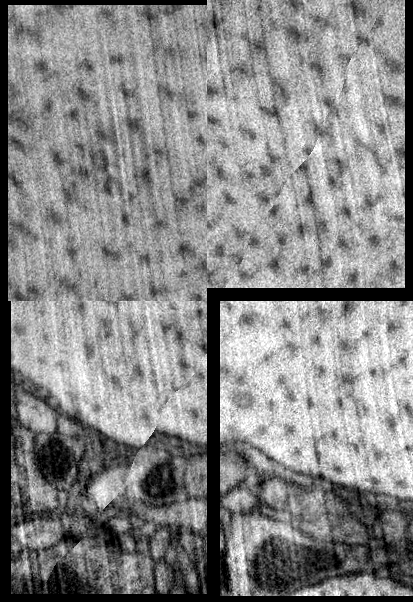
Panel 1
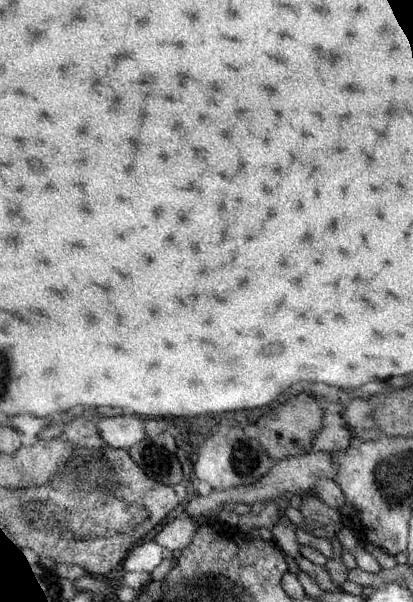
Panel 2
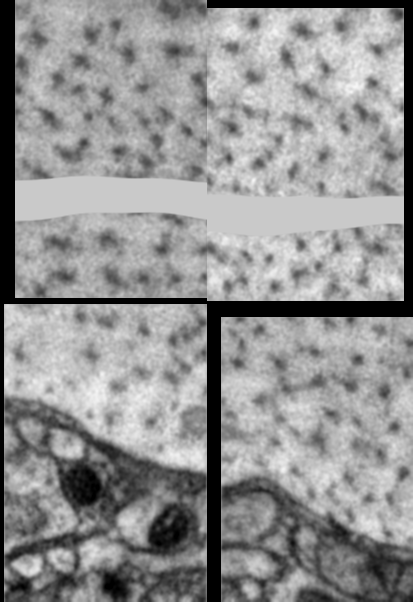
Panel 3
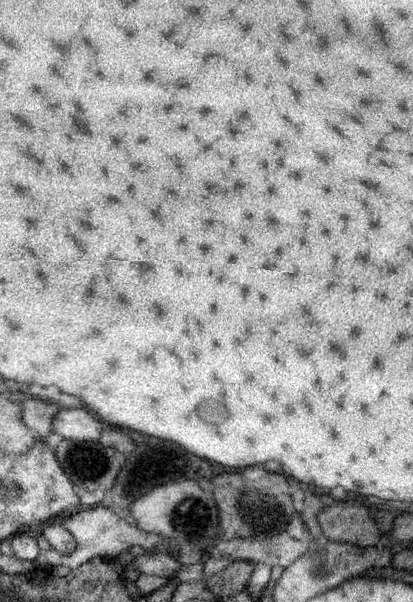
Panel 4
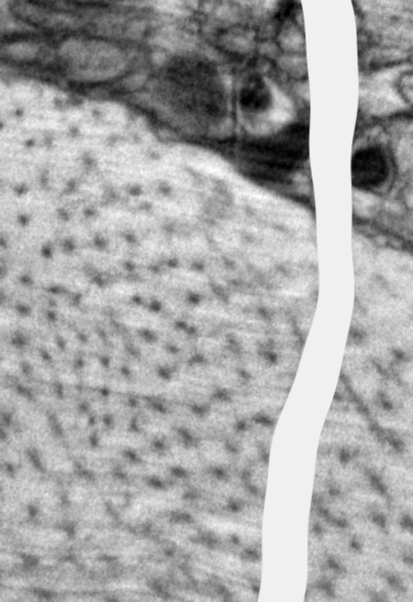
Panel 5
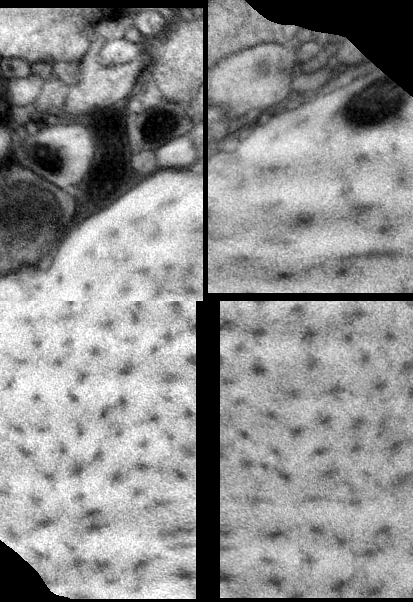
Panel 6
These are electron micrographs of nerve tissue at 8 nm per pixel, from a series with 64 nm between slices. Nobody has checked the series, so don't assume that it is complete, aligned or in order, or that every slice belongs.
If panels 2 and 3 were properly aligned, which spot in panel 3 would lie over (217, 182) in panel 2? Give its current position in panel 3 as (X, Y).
(241, 260)

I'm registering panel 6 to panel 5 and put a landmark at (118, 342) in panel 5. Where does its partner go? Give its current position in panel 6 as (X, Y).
(180, 390)

